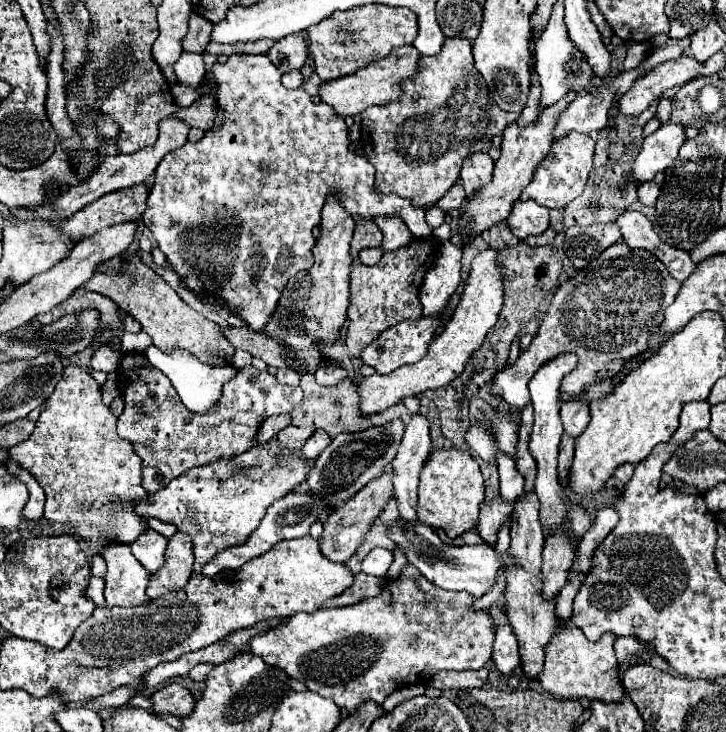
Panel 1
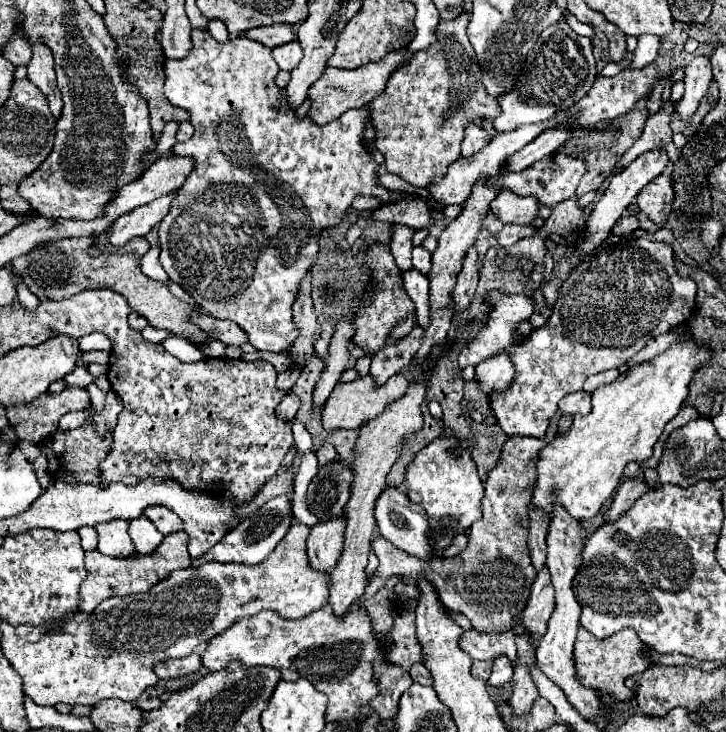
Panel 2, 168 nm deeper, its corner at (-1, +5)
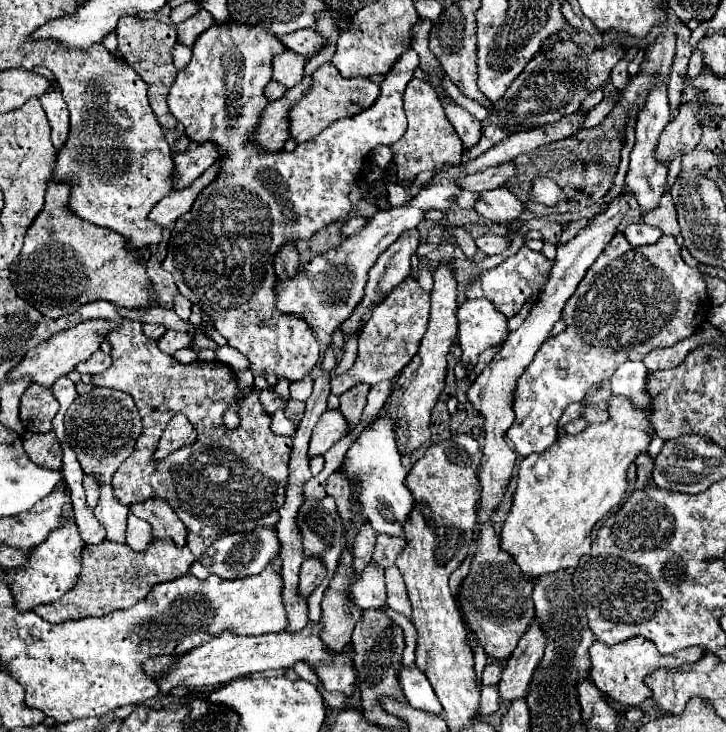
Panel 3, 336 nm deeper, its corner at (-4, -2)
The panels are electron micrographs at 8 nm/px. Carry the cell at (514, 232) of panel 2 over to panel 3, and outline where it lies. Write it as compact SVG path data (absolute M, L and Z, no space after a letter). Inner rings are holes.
M479 236L475 240L475 244L477 244L477 248L481 252L485 252L487 256L491 256L491 254L499 254L505 248L509 248L511 240L507 236Z

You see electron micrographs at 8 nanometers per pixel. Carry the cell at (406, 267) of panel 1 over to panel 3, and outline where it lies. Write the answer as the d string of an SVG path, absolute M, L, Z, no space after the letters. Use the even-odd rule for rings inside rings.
M355 384L353 388L349 388L347 392L343 392L341 398L341 414L351 422L351 426L357 426L359 418L361 418L361 412L365 408L365 400L367 400L367 394L369 394L369 384Z

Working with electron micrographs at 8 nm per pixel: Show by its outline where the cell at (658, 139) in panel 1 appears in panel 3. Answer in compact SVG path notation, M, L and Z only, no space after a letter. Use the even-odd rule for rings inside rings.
M619 194L609 204L609 208L603 214L595 216L593 222L587 224L581 232L577 232L577 236L573 240L569 240L567 244L557 244L557 258L551 268L551 276L543 288L543 294L539 294L535 306L531 308L529 316L525 318L525 322L517 330L509 332L509 336L501 344L501 350L497 352L495 360L491 360L491 364L487 364L487 368L483 368L483 372L473 380L473 384L467 392L467 398L473 404L473 408L485 418L485 448L483 448L483 460L481 460L481 468L479 468L479 480L481 480L483 490L481 490L481 500L479 500L479 510L477 510L477 516L479 516L477 524L483 524L485 520L489 520L491 514L495 512L495 508L499 506L499 502L503 498L503 490L505 490L505 486L511 478L511 470L515 466L517 454L505 442L505 432L511 426L511 422L515 420L515 412L511 408L511 390L515 390L515 380L519 380L519 376L525 372L525 368L533 360L535 352L539 350L539 346L549 338L553 324L561 318L561 310L563 310L565 302L571 298L577 284L583 280L587 268L597 260L597 256L603 252L603 248L611 242L611 236L615 236L621 220L627 216L629 210L631 210L631 206L629 206L627 194Z

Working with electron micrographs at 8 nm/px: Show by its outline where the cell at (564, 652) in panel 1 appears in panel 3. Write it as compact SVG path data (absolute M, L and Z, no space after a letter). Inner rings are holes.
M629 638L621 644L615 646L605 646L603 642L595 642L589 648L589 656L591 656L591 670L589 670L589 678L591 682L605 692L609 698L617 700L623 706L637 706L643 700L647 700L651 696L649 688L645 686L643 678L651 672L655 672L655 668L661 666L679 666L679 664L687 664L687 662L697 662L703 656L701 648L687 648L685 652L677 652L673 656L661 656L655 648L655 644L651 644L645 638Z

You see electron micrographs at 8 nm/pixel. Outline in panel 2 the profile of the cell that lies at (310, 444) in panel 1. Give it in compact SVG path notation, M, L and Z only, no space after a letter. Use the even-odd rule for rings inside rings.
M322 445L322 449L316 451L318 455L318 463L320 465L328 465L328 463L336 463L338 461L338 453L332 445Z

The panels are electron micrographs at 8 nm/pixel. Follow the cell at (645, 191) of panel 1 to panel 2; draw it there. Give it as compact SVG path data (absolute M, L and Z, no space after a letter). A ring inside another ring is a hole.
M666 173L652 179L636 199L640 211L644 211L660 227L668 223L668 217L672 215L672 203L674 203L674 189L672 179Z

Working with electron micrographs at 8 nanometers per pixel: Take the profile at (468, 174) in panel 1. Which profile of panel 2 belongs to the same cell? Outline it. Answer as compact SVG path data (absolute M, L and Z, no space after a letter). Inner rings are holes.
M470 121L464 129L464 141L462 141L462 155L472 155L476 153L476 149L482 149L484 145L488 145L490 141L490 135L478 127L474 121Z

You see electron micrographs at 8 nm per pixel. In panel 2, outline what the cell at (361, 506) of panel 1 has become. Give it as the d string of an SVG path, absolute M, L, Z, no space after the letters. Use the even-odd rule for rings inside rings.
M344 517L336 521L324 521L312 527L306 547L308 547L308 565L320 573L328 573L340 557L344 541Z

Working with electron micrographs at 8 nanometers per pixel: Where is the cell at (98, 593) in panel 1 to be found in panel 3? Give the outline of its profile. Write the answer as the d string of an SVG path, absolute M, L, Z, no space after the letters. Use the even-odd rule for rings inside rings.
M171 538L155 540L145 552L133 552L125 544L101 542L97 546L83 548L83 568L77 586L67 592L61 600L53 604L37 606L35 612L47 622L59 624L65 620L79 620L87 616L103 616L115 610L131 608L143 600L151 588L159 582L169 582L179 576L185 576L195 562L195 556L187 546L177 546Z

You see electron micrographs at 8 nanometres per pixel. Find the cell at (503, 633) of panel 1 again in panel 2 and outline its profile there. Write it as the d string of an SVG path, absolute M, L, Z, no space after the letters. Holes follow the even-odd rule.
M498 657L494 661L494 671L488 677L488 685L490 687L504 687L510 679L512 679L512 663L506 657Z

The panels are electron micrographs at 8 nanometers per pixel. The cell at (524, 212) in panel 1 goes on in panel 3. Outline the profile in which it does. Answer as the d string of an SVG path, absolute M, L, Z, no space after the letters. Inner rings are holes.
M497 188L497 190L483 192L475 204L475 210L483 218L487 218L495 224L511 224L513 220L519 220L525 206L507 188Z

